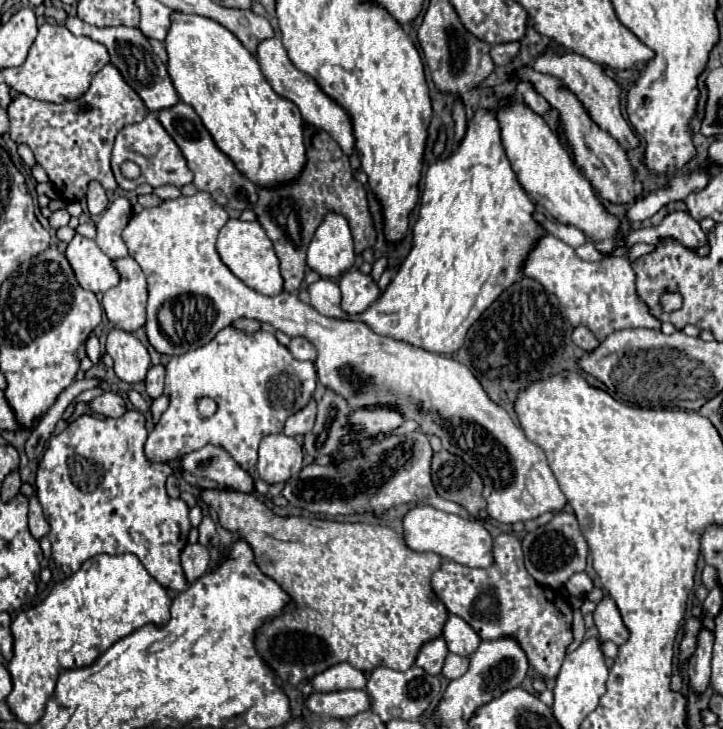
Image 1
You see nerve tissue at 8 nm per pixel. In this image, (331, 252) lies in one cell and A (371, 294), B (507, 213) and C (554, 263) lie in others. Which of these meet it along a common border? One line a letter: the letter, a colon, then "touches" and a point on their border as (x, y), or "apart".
A: touches (344, 272)
B: touches (329, 278)
C: apart

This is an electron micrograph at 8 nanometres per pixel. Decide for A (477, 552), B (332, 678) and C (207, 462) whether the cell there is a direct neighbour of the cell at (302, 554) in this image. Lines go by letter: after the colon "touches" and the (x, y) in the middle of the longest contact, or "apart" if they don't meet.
A: touches (420, 551)
B: touches (337, 664)
C: touches (228, 488)

